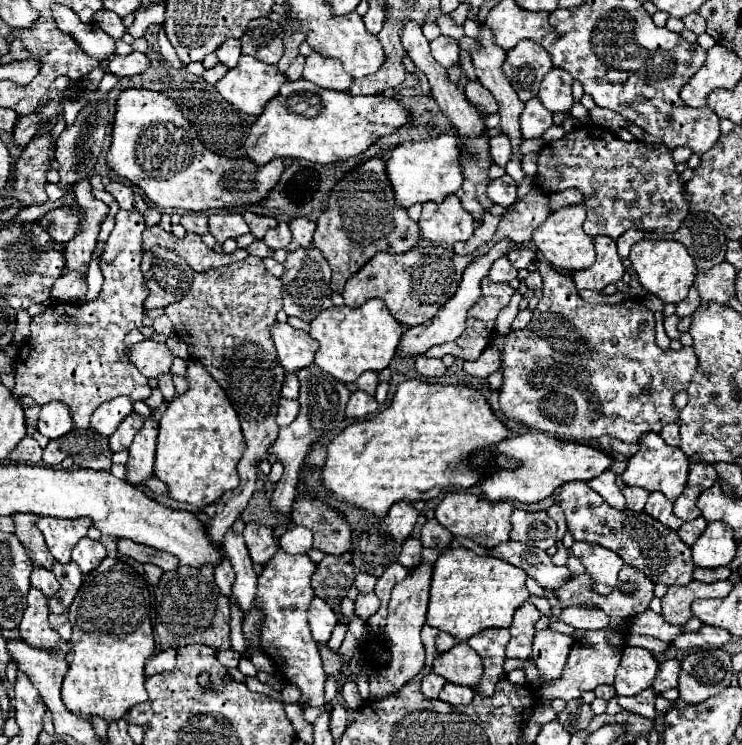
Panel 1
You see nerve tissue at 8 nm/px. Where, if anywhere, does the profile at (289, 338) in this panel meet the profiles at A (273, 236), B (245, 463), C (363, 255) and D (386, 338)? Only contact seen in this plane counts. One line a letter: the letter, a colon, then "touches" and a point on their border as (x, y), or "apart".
A: apart
B: touches (275, 349)
C: apart
D: touches (317, 342)

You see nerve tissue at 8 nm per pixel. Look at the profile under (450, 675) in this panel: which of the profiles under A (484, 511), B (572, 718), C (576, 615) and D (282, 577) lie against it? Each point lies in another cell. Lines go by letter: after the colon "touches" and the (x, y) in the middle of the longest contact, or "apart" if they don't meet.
A: apart
B: apart
C: apart
D: apart

